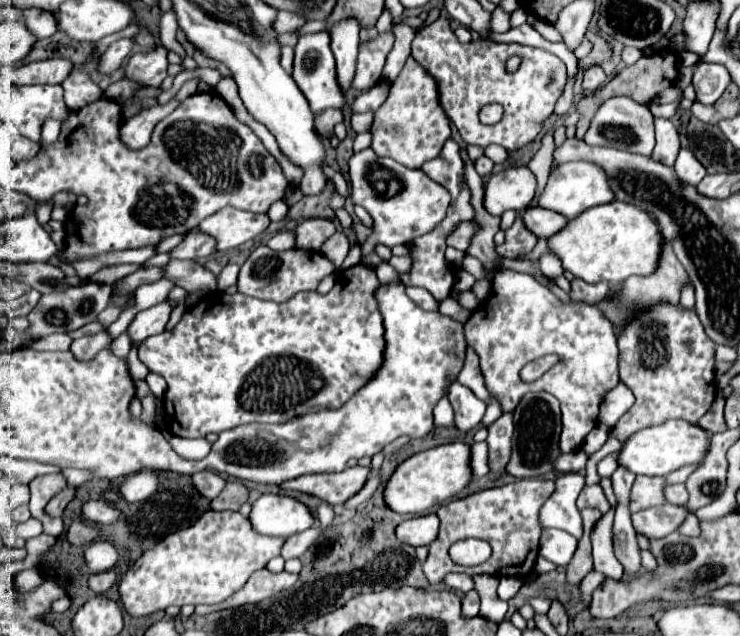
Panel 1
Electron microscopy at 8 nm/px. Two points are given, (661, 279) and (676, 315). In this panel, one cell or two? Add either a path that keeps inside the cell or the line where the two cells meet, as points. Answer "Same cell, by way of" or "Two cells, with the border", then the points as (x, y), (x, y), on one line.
Two cells, with the border (616, 334), (626, 325), (630, 318), (641, 314), (648, 306), (656, 302), (666, 301), (679, 305)

